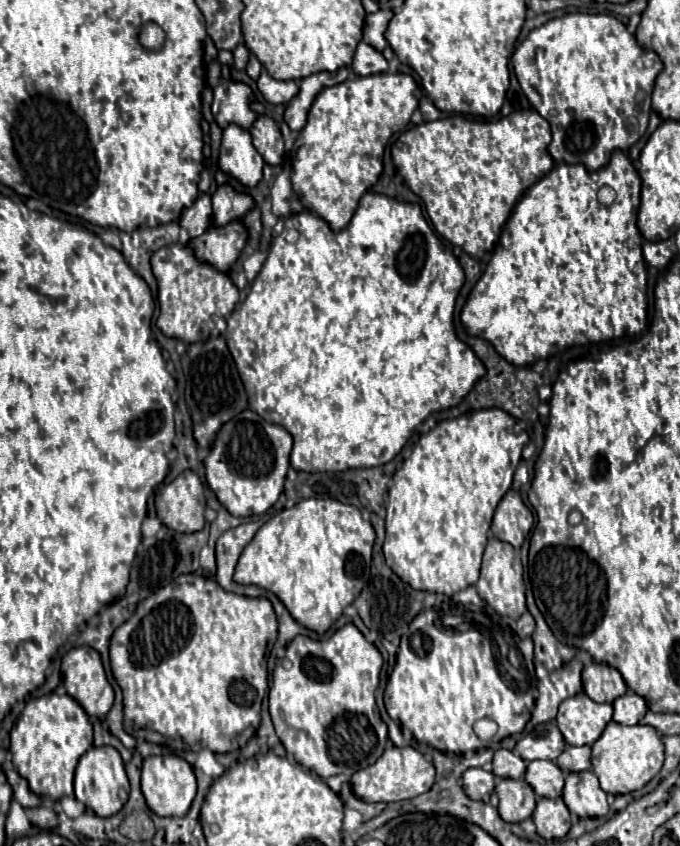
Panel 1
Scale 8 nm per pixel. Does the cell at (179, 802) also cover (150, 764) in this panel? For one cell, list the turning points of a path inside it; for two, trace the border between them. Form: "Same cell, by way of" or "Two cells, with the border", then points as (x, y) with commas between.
Same cell, by way of (169, 789)

